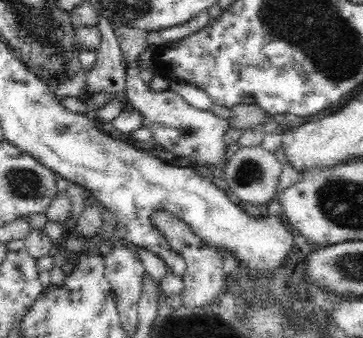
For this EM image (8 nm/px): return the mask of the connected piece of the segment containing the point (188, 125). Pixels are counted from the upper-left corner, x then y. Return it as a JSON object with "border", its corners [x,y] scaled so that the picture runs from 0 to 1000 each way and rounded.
{"border":[[[309,74],[317,107],[325,112],[325,136],[336,145],[336,157],[350,169],[350,207],[347,207],[347,290],[366,314],[386,343],[394,346],[394,373],[408,379],[421,396],[421,417],[441,426],[457,450],[479,453],[496,467],[512,467],[523,479],[540,482],[543,491],[567,491],[576,497],[587,488],[612,485],[623,476],[623,429],[614,417],[617,399],[631,385],[631,358],[606,352],[606,346],[584,337],[584,328],[554,328],[518,311],[512,299],[471,266],[446,269],[446,275],[427,275],[408,260],[402,243],[386,231],[377,204],[380,163],[391,163],[408,148],[408,124],[402,124],[399,95],[377,80],[353,80],[350,74]]]}

